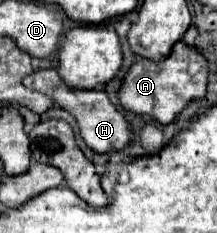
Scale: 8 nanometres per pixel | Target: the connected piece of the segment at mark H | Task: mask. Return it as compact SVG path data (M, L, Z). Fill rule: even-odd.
M40 69L40 71L34 71L30 75L26 75L22 79L22 83L28 87L28 89L34 89L34 91L40 91L48 97L52 97L52 101L66 109L76 121L78 121L78 127L80 127L80 137L84 139L84 143L96 151L96 153L108 153L108 151L122 151L128 143L130 143L130 125L126 121L126 117L116 111L116 107L110 103L108 95L102 91L102 89L74 89L74 87L68 87L60 77L58 77L58 71L56 69Z

